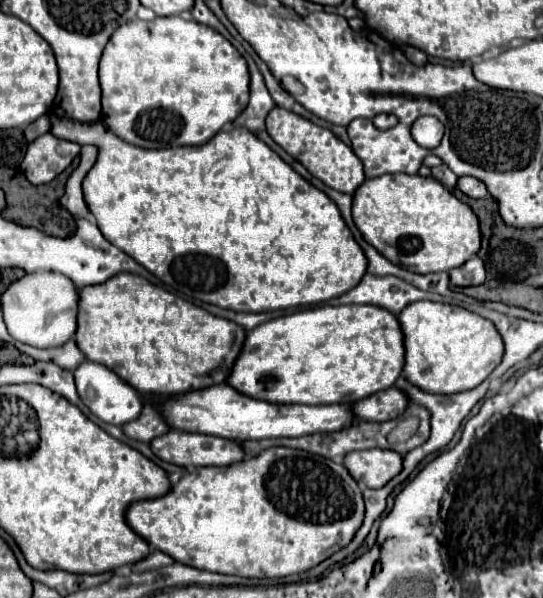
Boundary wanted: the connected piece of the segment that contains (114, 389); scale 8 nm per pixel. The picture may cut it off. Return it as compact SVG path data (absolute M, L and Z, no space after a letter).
M86 360L74 370L74 378L76 378L76 388L78 388L82 402L100 420L122 426L134 418L138 418L138 414L142 410L142 402L140 402L138 394L134 392L134 388L126 388L126 384L122 384L122 380L118 380L118 376L114 376L108 368L102 368L102 364L90 364Z

